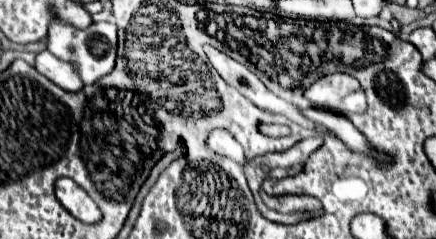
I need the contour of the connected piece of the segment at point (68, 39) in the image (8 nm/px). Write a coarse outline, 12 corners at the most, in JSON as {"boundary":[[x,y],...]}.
{"boundary":[[55,18],[47,50],[95,84],[113,70],[117,26]]}

